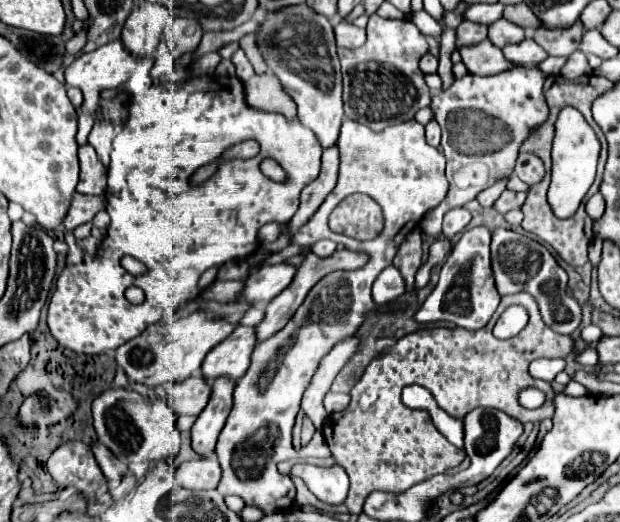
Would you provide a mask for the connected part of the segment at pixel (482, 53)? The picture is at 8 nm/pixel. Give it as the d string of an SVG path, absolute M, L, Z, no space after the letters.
M482 40L480 44L464 46L464 48L460 48L460 54L462 54L462 62L466 64L470 74L490 76L490 74L498 74L508 68L514 68L514 64L510 64L504 58L502 50L496 48L490 40Z

